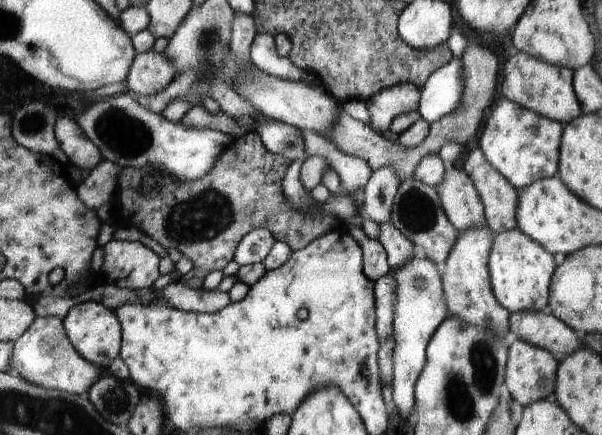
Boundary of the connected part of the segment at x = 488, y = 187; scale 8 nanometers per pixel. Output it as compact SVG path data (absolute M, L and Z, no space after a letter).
M479 147L470 151L463 168L480 195L487 227L492 233L518 228L516 215L519 191L490 165Z

